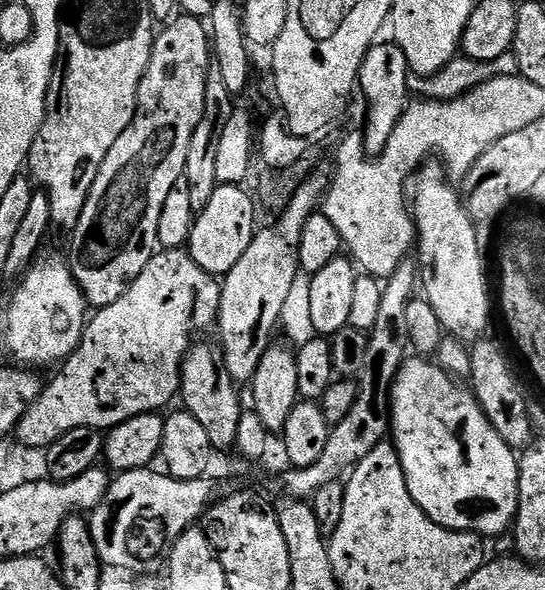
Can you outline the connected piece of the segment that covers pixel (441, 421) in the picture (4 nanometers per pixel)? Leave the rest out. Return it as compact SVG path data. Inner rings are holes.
M411 357L404 362L389 392L389 435L401 457L403 476L413 501L434 523L454 531L472 531L480 537L496 537L512 530L519 508L516 452L493 429L475 400L474 391L445 374L438 363L423 357Z

